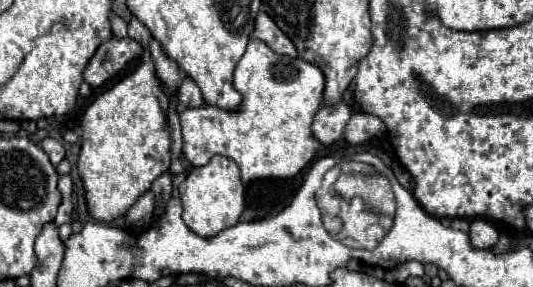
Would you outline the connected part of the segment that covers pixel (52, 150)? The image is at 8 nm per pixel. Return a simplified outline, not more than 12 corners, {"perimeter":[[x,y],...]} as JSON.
{"perimeter":[[54,138],[42,140],[42,150],[50,162],[58,162],[66,156],[64,146]]}

